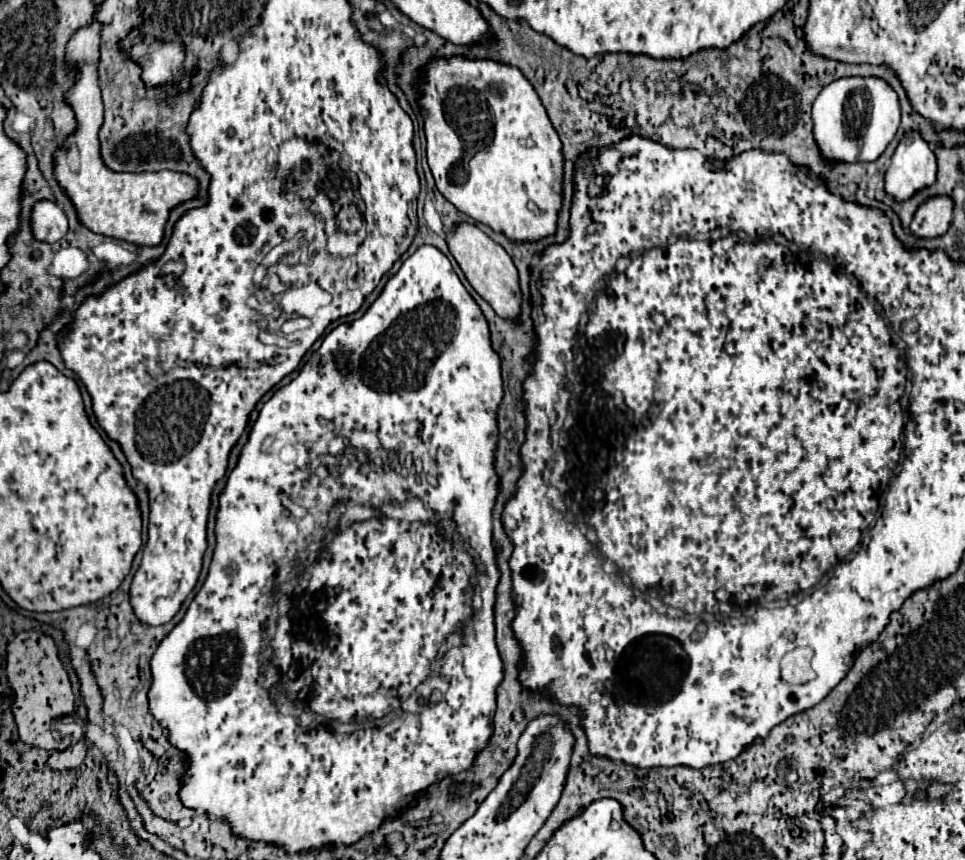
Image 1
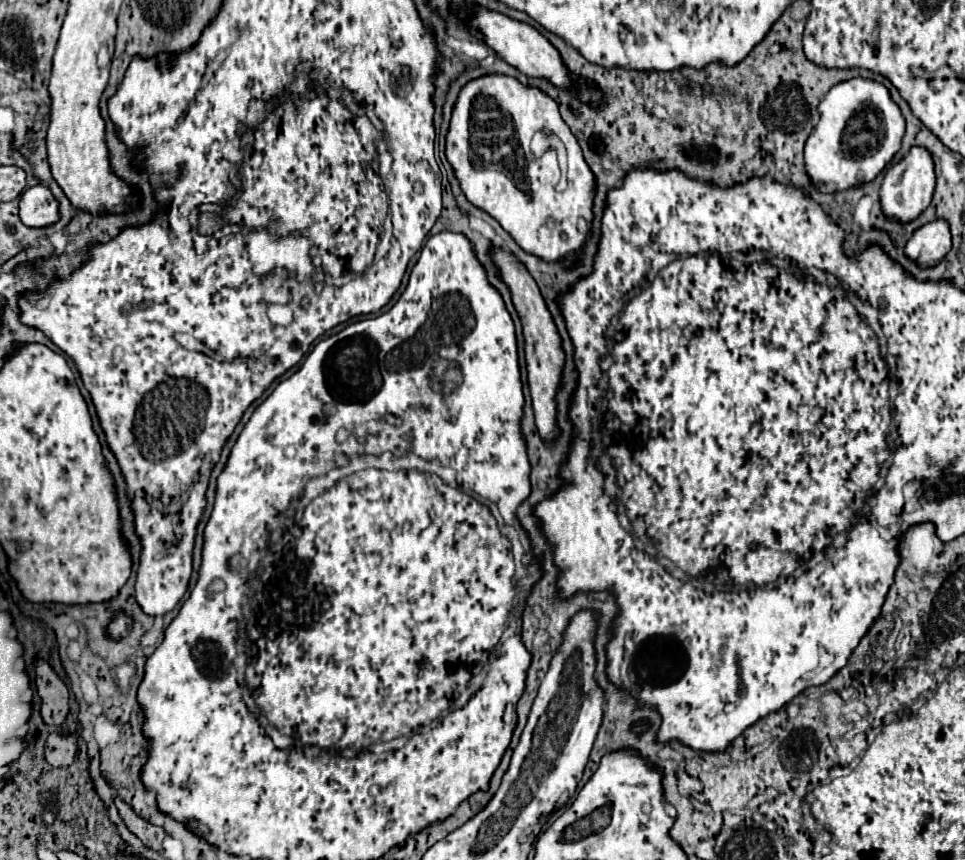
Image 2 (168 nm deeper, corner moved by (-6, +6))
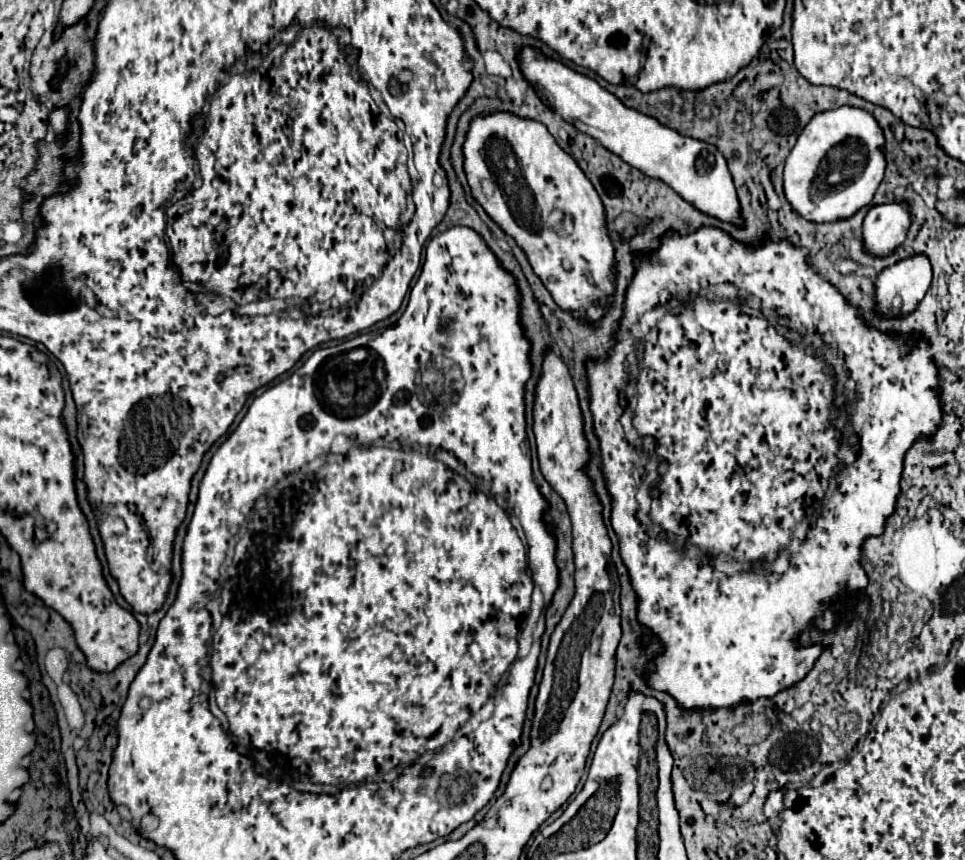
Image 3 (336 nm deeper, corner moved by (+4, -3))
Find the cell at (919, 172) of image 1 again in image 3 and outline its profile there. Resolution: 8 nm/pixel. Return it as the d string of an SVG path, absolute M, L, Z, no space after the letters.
M890 201L882 205L872 205L864 219L864 247L876 257L890 255L904 239L910 229L910 203Z

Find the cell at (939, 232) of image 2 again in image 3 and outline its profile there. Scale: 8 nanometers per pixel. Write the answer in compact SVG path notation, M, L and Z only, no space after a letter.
M918 253L886 267L876 279L876 297L880 311L888 315L892 301L900 297L900 315L916 309L932 281L932 265L926 255Z

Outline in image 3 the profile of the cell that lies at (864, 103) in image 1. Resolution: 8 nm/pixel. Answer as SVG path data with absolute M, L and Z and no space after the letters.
M842 105L836 109L828 109L822 113L816 113L810 123L804 127L804 131L798 137L798 143L794 145L792 153L786 159L784 167L784 193L792 207L806 217L808 221L824 223L824 221L836 221L846 219L854 215L860 207L870 205L876 187L880 185L886 169L886 153L884 153L884 133L874 119L872 113Z

